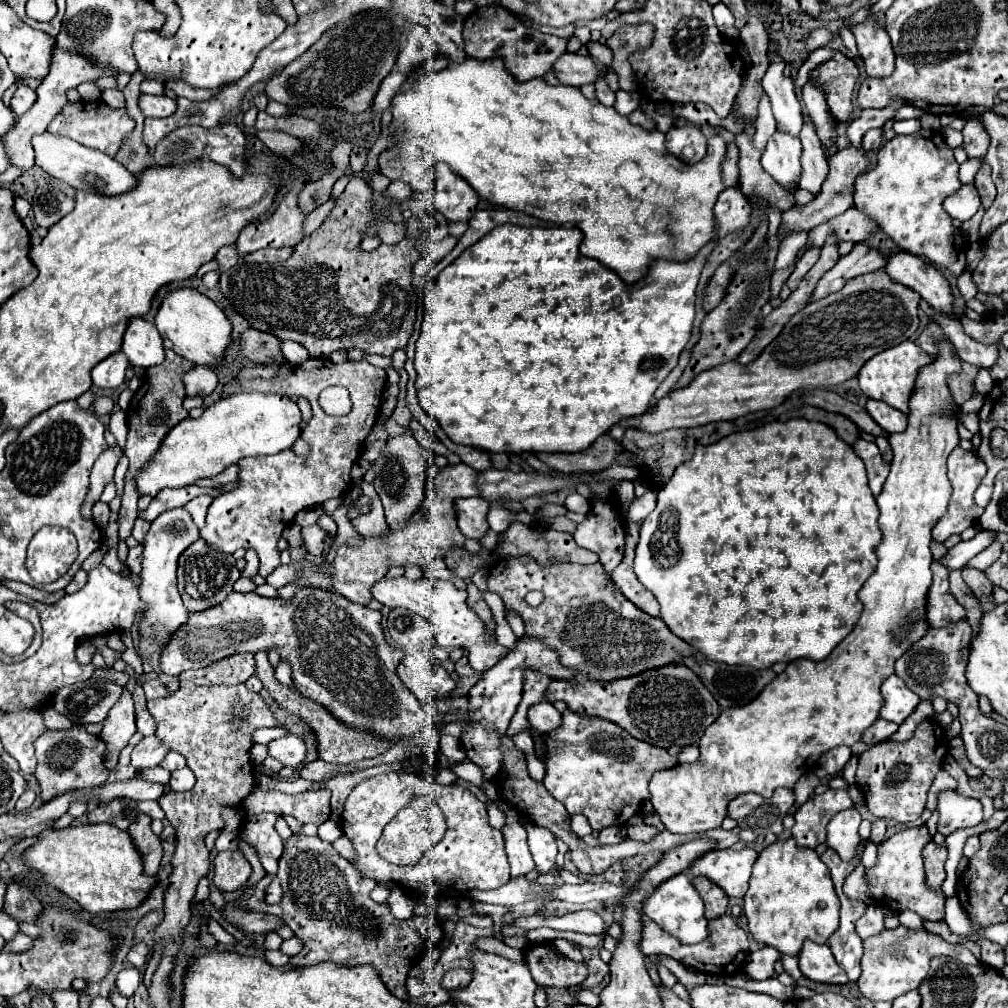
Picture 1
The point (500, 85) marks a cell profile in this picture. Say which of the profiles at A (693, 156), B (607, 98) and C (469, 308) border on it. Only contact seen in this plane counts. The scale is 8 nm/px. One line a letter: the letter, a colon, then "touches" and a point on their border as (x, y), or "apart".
A: touches (679, 158)
B: touches (602, 103)
C: touches (650, 259)

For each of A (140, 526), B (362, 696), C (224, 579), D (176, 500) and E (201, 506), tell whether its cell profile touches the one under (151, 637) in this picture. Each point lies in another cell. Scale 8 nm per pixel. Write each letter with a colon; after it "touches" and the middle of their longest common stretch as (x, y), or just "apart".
A: touches (147, 532)
B: touches (174, 631)
C: touches (176, 577)
D: touches (166, 510)
E: touches (191, 517)

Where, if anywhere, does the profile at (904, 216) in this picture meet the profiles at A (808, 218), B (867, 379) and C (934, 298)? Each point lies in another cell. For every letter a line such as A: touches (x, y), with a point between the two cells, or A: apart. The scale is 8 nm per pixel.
A: touches (853, 187)
B: apart
C: touches (925, 259)

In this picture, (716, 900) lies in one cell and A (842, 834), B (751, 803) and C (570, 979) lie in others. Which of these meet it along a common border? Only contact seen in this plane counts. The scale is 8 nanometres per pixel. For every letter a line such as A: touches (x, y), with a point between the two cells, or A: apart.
A: apart
B: apart
C: apart

